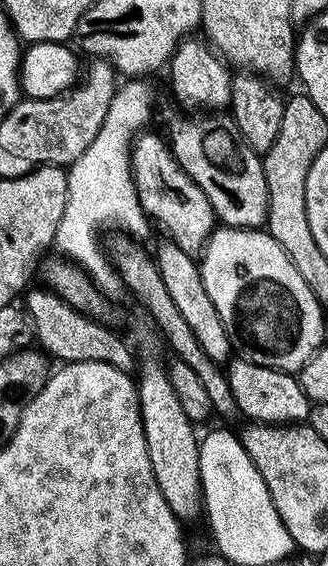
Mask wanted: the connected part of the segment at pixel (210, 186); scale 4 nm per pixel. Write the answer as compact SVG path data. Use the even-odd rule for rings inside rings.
M205 111L200 115L185 115L182 121L173 117L169 121L167 144L179 167L183 167L199 191L207 195L214 218L222 226L231 229L260 229L264 226L267 219L267 179L263 179L262 158L245 142L243 135L239 135L239 127L235 127L232 116L221 111Z

